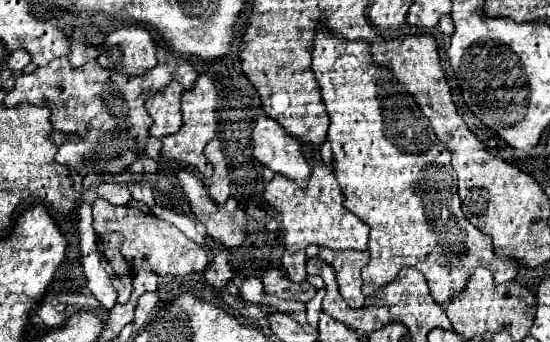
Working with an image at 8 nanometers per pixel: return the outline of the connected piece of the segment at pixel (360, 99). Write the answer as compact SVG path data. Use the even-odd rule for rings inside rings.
M325 25L315 27L313 73L319 81L323 103L331 119L327 135L333 147L335 175L343 191L343 205L371 227L371 261L361 269L363 295L373 295L385 283L393 281L401 267L409 265L425 275L437 303L445 303L457 295L457 289L465 287L469 281L469 271L473 271L475 265L487 267L497 285L513 281L523 267L519 267L515 259L495 255L491 237L483 235L469 223L459 203L457 177L447 147L437 139L429 119L417 107L415 97L407 93L407 89L395 79L393 71L373 61L369 41L345 41Z

